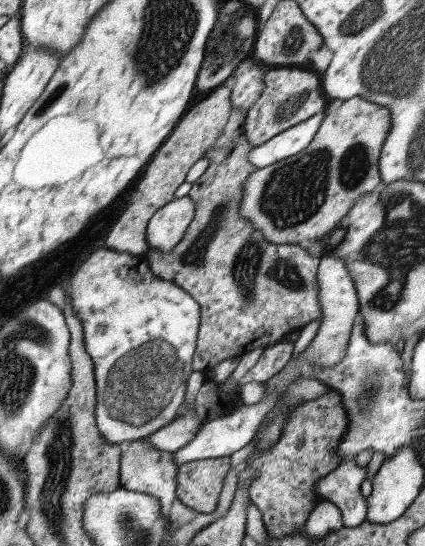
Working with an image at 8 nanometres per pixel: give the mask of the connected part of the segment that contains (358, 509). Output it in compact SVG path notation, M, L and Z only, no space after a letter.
M342 461L336 470L316 482L316 493L322 495L324 501L335 503L340 509L343 526L354 527L366 520L368 507L366 498L360 494L360 484L365 481L368 467L359 467L356 461Z

